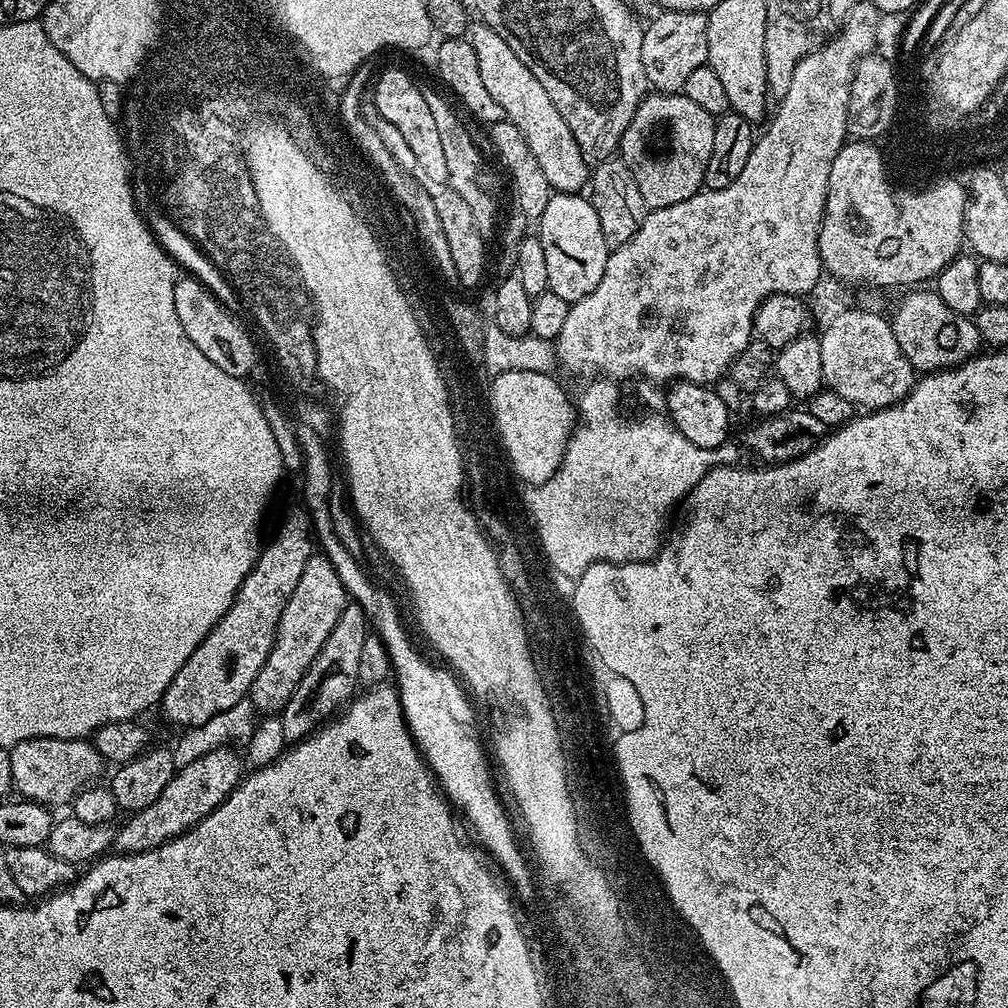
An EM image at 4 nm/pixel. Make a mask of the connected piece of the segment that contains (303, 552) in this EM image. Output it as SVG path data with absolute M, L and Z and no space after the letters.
M297 506L281 522L276 537L265 548L263 545L259 549L256 563L253 564L250 574L246 574L234 603L228 607L223 618L214 625L212 633L200 643L198 650L194 650L194 654L186 658L182 670L174 674L170 686L164 691L158 708L159 711L164 711L164 716L170 723L182 724L181 726L189 728L196 727L200 723L209 722L216 714L229 710L251 693L254 678L258 676L258 670L262 670L272 649L272 640L276 636L276 627L282 616L282 610L290 594L294 594L294 586L298 586L298 578L302 578L302 569L306 567L306 562L310 562L313 554L312 516L303 507Z

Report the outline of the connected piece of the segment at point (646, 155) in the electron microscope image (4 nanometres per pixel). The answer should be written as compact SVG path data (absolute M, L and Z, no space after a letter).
M648 94L638 106L620 143L619 155L632 172L649 209L686 202L704 188L706 166L714 150L716 120L682 94Z

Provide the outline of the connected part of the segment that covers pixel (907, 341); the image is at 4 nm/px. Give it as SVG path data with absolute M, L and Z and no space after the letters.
M924 290L909 291L912 293L897 306L896 313L891 313L890 316L894 338L898 338L898 346L902 346L902 354L906 354L906 358L911 362L913 369L920 374L943 372L950 368L957 368L958 365L964 364L977 355L981 351L982 341L975 319L950 310L950 306L946 306L946 302L942 302L942 298L936 291L920 291Z

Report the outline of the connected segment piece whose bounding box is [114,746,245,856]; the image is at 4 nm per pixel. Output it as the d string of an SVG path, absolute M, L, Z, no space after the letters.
M235 747L218 748L208 754L203 754L188 766L177 768L172 773L170 782L146 810L131 813L121 828L114 832L114 848L117 853L133 856L146 850L154 850L175 836L189 832L202 818L206 818L225 800L240 783L245 771L245 761L235 752Z

